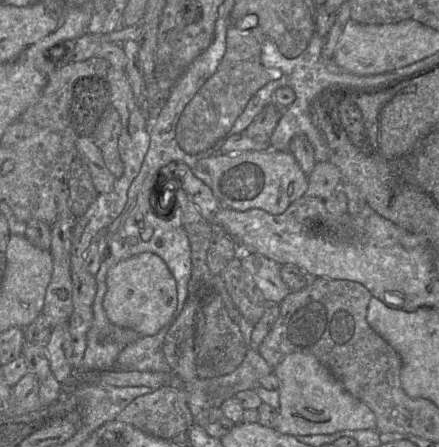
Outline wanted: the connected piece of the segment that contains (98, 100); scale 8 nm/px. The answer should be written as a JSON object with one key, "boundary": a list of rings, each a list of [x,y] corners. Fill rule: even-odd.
{"boundary":[[[82,78],[73,87],[69,110],[70,123],[80,137],[90,137],[107,106],[109,86],[105,78]]]}

